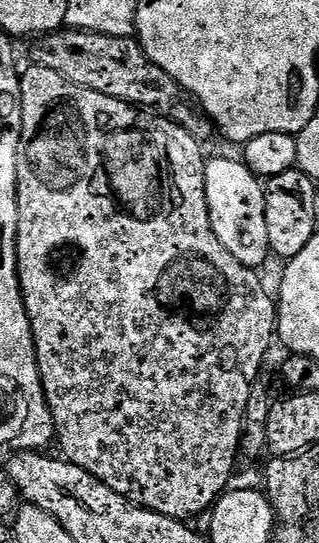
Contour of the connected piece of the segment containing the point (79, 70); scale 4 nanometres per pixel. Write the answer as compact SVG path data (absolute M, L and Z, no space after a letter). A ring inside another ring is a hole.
M67 27L65 30L48 32L35 39L33 44L30 56L37 67L56 70L56 74L68 78L76 86L84 86L88 90L108 94L108 98L123 100L141 106L148 112L155 112L157 116L176 122L176 126L188 130L188 134L192 134L192 138L199 142L206 142L210 135L215 135L215 126L198 107L198 101L186 93L184 86L180 86L172 74L164 74L164 70L160 70L160 66L156 66L156 62L144 54L137 39Z

